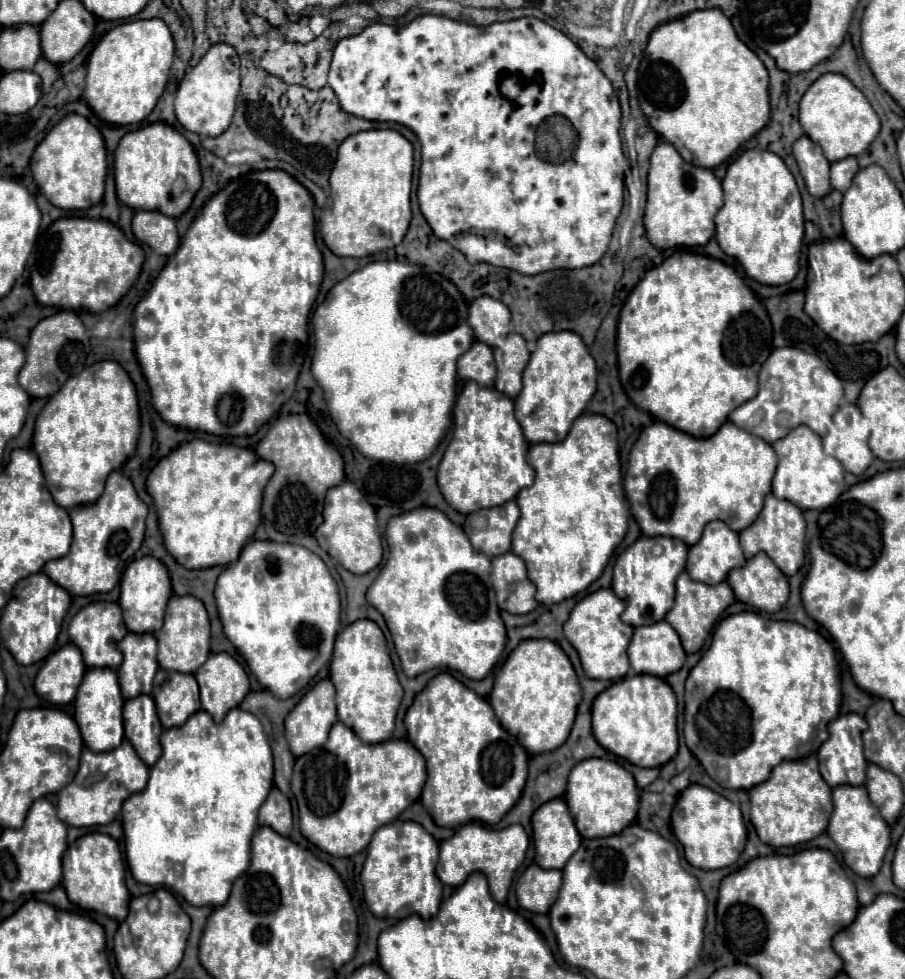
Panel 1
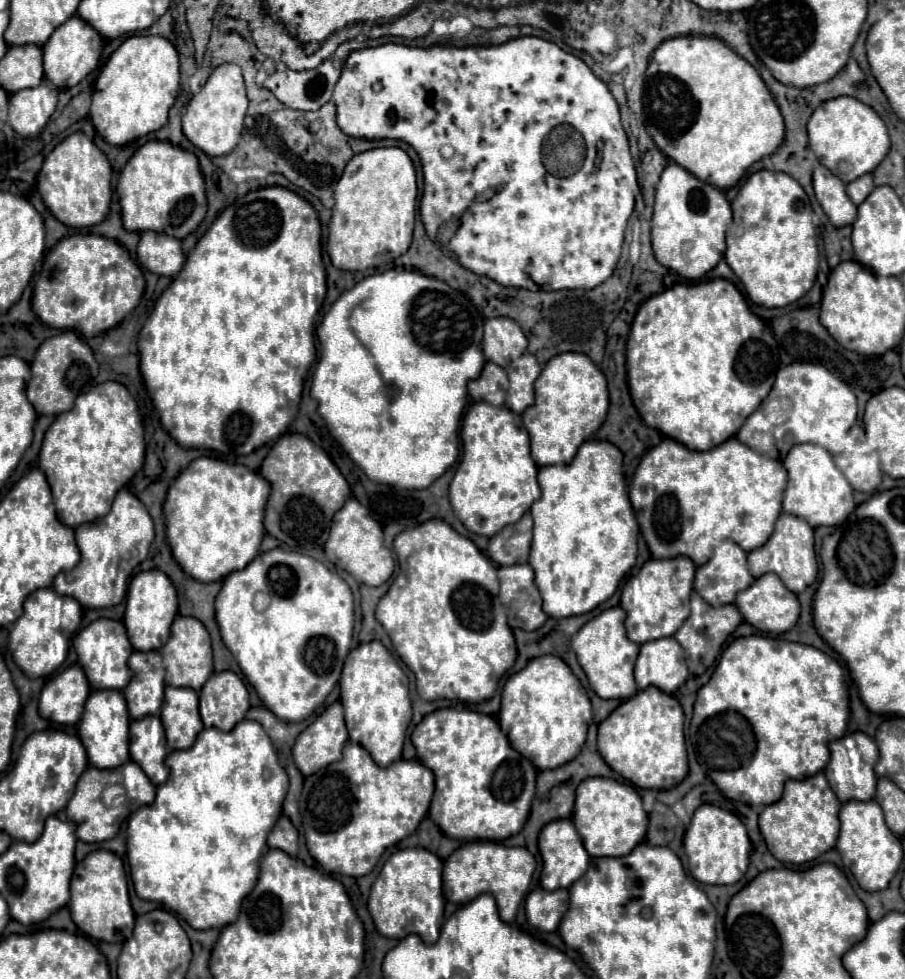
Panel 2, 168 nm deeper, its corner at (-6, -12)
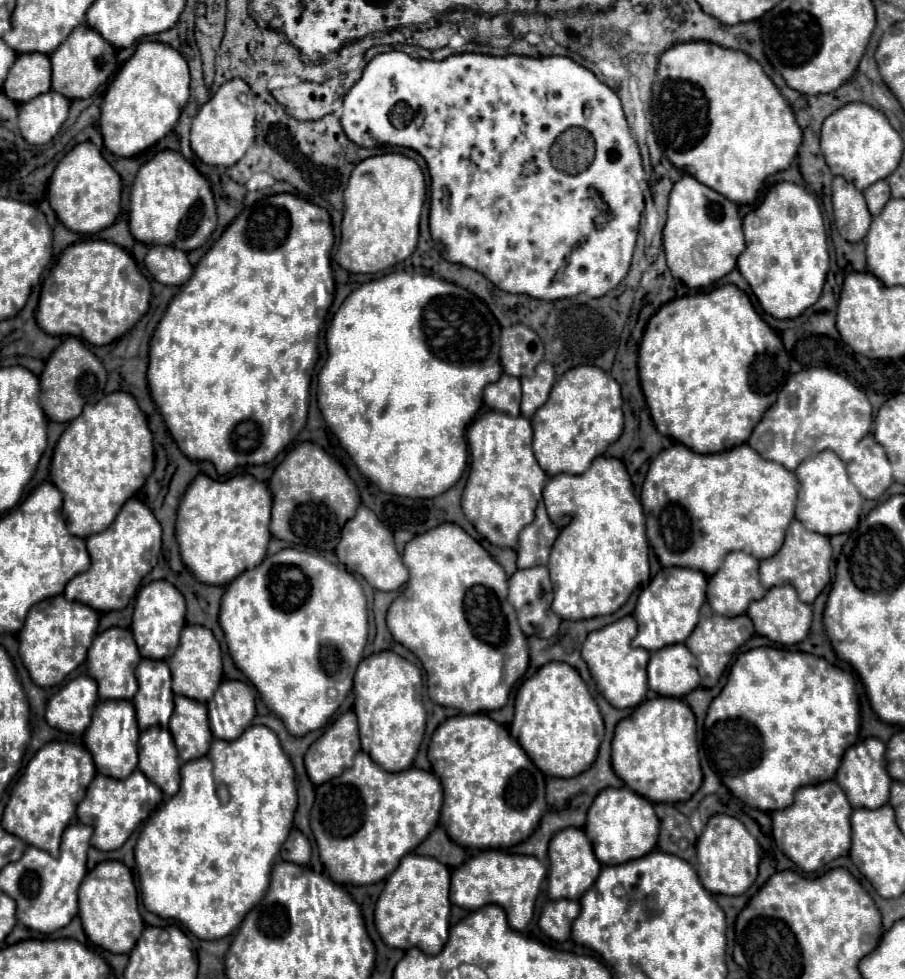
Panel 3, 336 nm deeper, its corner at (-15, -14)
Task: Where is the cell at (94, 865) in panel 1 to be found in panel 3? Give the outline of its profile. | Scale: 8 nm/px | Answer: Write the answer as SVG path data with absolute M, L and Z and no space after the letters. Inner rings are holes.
M102 861L84 877L78 891L78 909L86 937L102 949L130 953L136 939L142 935L144 921L138 913L138 893L132 873L122 861Z

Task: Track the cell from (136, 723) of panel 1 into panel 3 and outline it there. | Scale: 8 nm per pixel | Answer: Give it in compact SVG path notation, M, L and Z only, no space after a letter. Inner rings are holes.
M148 727L140 733L138 769L168 797L180 787L180 759L172 735L162 727Z

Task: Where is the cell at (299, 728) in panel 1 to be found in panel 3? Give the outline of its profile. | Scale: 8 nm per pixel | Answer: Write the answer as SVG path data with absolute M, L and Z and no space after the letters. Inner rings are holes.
M350 709L342 713L306 751L304 763L310 781L320 785L336 775L342 775L344 769L352 767L352 759L358 749L358 723L354 711Z

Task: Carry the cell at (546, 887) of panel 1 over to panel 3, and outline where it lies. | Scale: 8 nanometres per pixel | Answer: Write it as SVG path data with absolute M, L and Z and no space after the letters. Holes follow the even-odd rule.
M574 899L548 901L540 913L540 929L554 941L566 941L570 937L570 927L580 915L580 903Z

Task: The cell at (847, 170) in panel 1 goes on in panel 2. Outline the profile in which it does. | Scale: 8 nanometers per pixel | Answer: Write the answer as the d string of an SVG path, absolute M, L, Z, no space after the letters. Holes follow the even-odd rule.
M863 175L863 177L859 177L859 179L855 179L855 181L851 181L847 185L847 195L851 197L851 201L855 205L861 205L869 197L871 189L875 189L873 177L871 175Z

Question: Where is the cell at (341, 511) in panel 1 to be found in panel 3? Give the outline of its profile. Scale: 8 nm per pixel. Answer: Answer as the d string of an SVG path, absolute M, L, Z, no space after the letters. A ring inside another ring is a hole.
M360 505L356 515L344 525L342 535L340 535L340 543L336 545L336 557L350 571L360 573L374 589L394 591L408 581L408 569L396 551L392 531L366 505Z

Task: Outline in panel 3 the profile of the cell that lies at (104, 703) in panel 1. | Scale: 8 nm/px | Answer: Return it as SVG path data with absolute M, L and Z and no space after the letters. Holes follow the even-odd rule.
M108 699L96 705L92 723L84 733L84 743L92 751L96 771L114 779L126 779L138 767L138 735L140 727L136 723L136 711L126 699Z

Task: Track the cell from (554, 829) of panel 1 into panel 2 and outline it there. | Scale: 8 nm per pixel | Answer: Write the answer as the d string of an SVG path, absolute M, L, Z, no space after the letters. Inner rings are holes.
M559 819L559 821L551 821L549 825L545 825L539 835L539 851L541 851L541 859L543 859L541 887L547 891L569 889L579 877L583 877L583 873L587 871L589 861L591 861L589 853L583 849L581 837L577 835L571 819Z

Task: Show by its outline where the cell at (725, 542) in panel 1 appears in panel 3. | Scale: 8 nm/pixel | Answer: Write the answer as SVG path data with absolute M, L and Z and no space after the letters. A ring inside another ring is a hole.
M734 551L724 559L722 567L708 579L706 599L708 599L714 613L742 615L742 613L746 613L748 603L756 601L756 599L762 599L764 593L766 593L766 589L760 583L760 577L758 577L758 561L744 551Z

